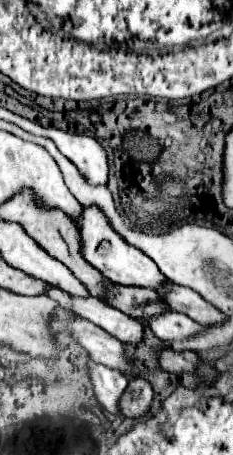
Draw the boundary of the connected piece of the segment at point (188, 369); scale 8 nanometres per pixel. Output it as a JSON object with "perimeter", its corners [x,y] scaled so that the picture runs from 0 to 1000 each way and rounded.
{"perimeter":[[[704,767],[687,776],[687,807],[730,820],[841,820],[850,802],[858,802],[858,785],[824,771],[764,776],[738,767]]]}

